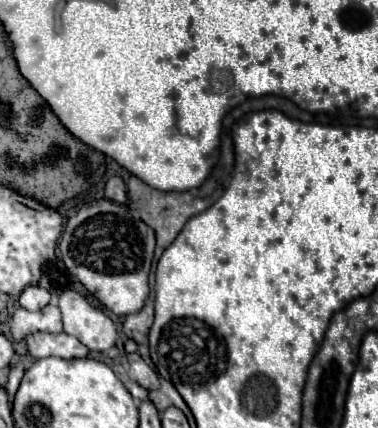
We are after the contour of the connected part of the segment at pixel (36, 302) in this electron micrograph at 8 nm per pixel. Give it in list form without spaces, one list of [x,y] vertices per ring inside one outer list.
[[[28,286],[22,294],[20,294],[20,306],[26,310],[40,310],[50,302],[52,294],[40,286]]]

